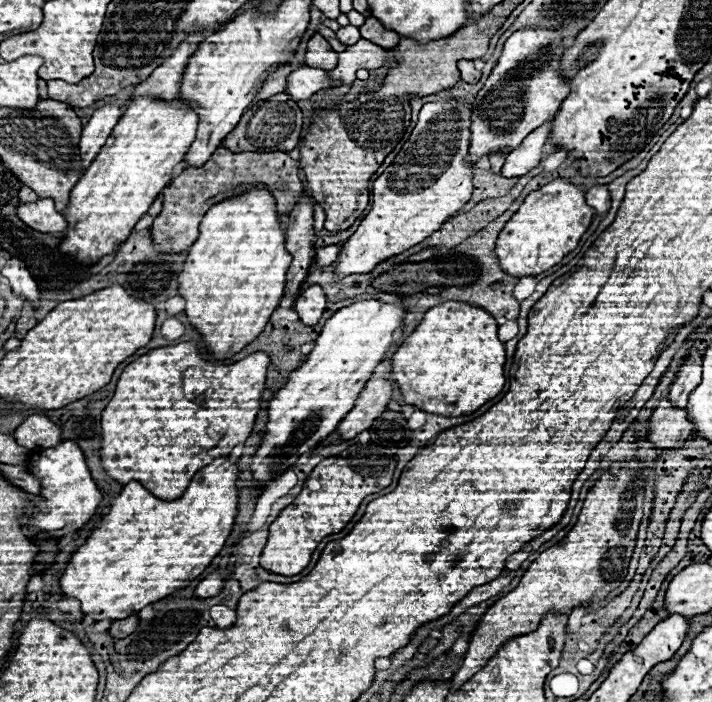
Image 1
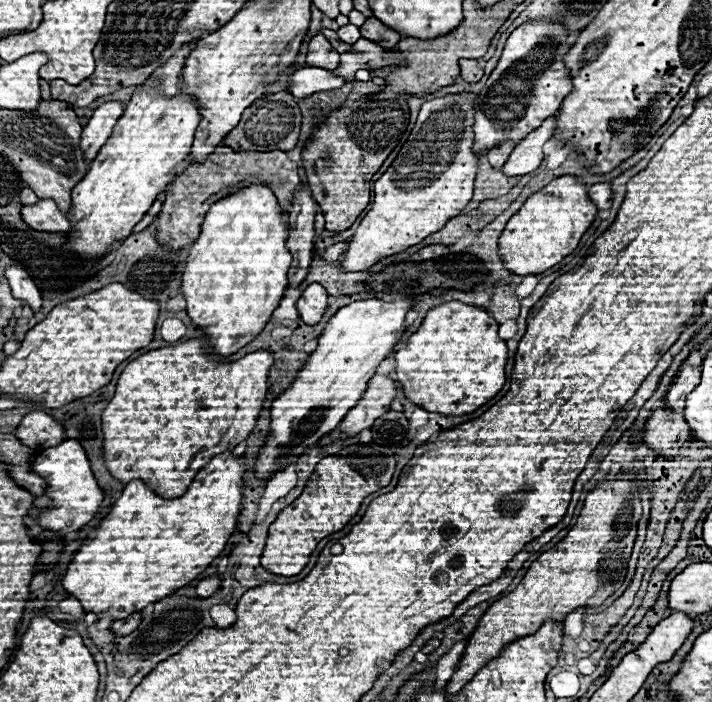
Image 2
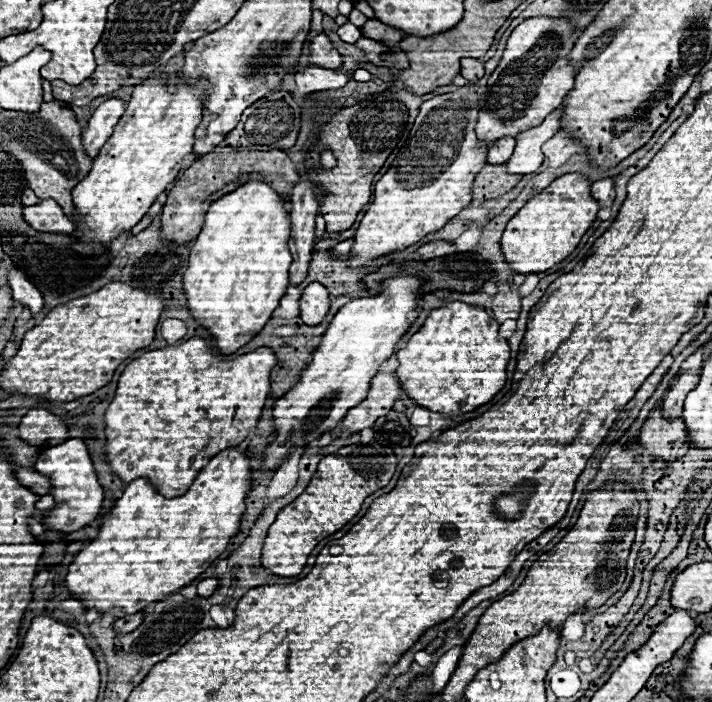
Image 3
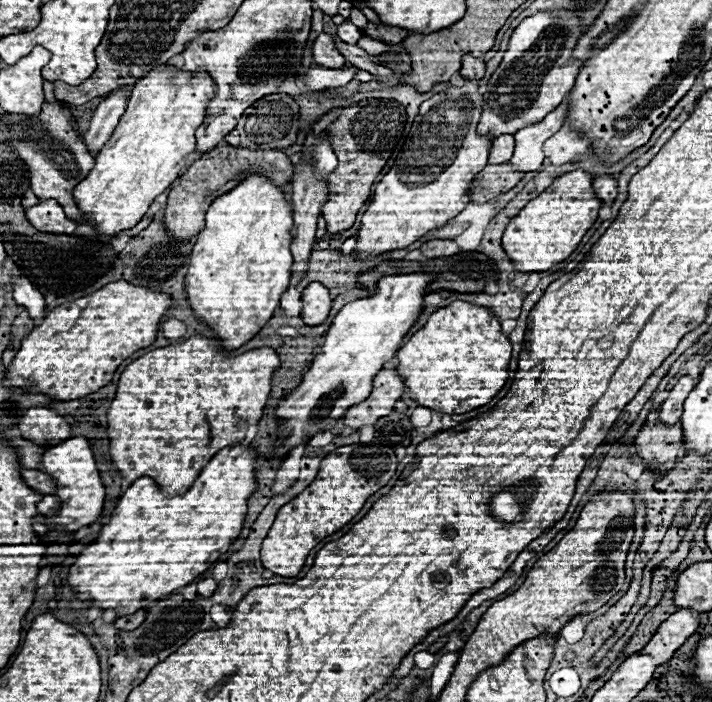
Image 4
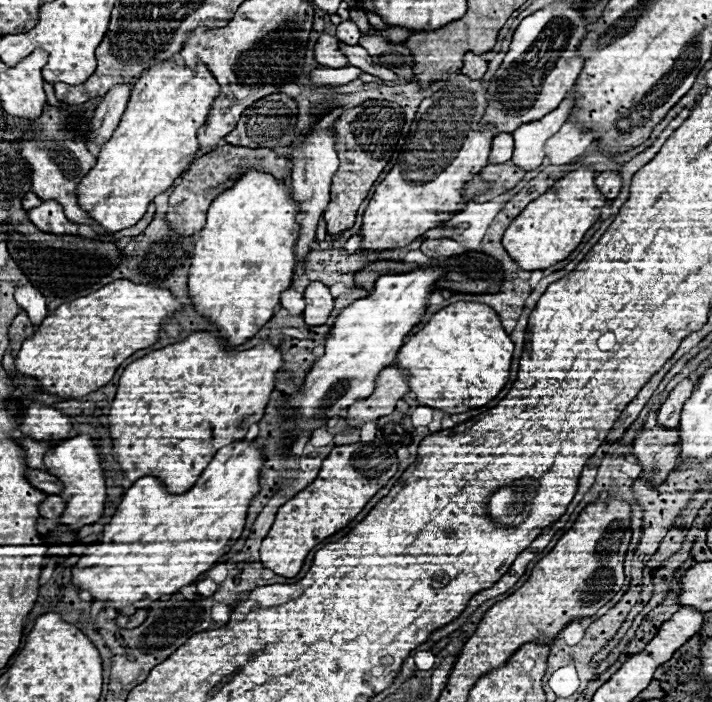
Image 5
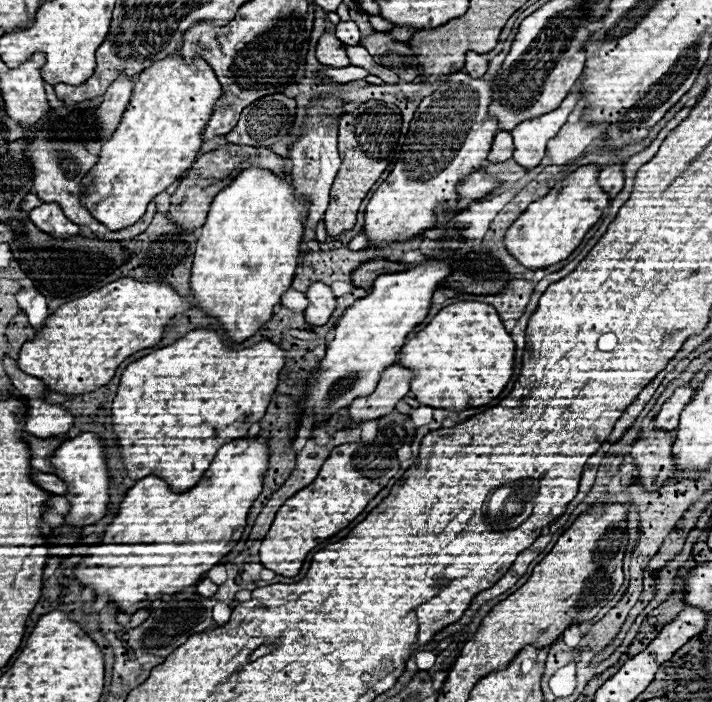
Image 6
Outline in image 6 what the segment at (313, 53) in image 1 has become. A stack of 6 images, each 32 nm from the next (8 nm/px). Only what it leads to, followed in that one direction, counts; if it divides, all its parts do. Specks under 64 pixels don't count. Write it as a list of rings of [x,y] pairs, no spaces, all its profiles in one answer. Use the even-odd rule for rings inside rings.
[[[322,34],[316,46],[316,56],[322,64],[334,66],[334,68],[344,68],[350,64],[350,58],[346,54],[346,46],[336,38],[336,34]]]

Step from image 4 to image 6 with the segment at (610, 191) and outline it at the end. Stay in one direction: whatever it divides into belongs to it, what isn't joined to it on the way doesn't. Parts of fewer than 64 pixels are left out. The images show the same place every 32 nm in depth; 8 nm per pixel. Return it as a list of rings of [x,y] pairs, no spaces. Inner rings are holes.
[[[624,162],[606,166],[600,172],[600,184],[604,184],[604,188],[608,188],[608,196],[614,198],[620,192],[620,188],[624,186]]]

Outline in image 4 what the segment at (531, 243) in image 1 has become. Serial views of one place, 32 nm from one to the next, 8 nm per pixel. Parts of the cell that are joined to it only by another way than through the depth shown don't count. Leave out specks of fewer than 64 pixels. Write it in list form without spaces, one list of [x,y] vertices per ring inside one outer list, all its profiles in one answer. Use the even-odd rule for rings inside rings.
[[[584,170],[568,172],[554,180],[554,184],[538,198],[530,200],[518,216],[508,224],[502,246],[508,258],[520,272],[544,272],[554,264],[566,260],[580,244],[588,228],[598,220],[602,200],[592,188],[592,176]]]

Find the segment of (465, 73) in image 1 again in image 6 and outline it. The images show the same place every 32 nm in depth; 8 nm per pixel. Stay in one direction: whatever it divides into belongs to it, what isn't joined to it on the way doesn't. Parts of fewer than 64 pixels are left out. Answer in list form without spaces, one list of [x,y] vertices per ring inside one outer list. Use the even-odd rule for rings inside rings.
[[[466,52],[466,64],[464,64],[464,72],[468,72],[470,76],[484,76],[488,68],[488,60],[482,54],[476,52]]]

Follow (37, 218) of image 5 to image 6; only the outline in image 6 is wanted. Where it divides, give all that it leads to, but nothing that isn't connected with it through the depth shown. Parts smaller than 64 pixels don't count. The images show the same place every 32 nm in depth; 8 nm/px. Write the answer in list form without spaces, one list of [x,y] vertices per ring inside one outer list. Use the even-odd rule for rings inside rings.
[[[42,204],[30,212],[30,220],[52,238],[70,238],[80,234],[80,226],[70,222],[58,204]]]

